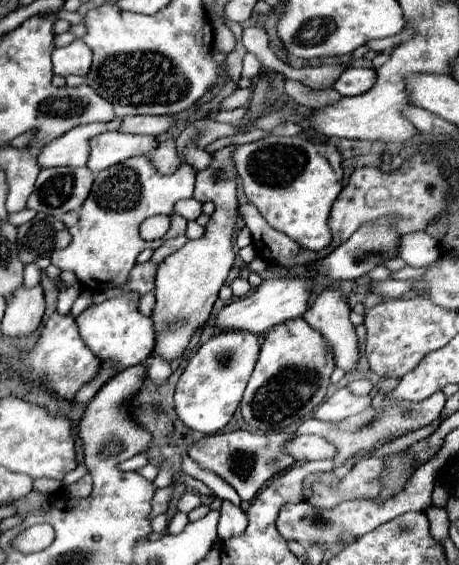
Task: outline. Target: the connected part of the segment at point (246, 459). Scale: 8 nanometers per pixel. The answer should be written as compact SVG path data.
M232 431L232 433L216 433L210 437L200 439L192 449L190 457L194 461L200 461L204 469L210 469L218 477L222 477L228 485L236 489L240 499L244 503L250 503L256 491L280 469L288 469L294 465L294 459L288 453L282 453L284 443L288 443L292 435L288 433L272 433L272 435L258 435L258 433L248 433L248 431Z

